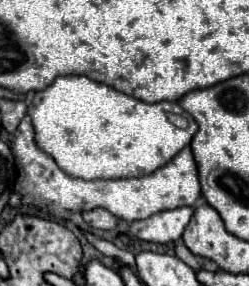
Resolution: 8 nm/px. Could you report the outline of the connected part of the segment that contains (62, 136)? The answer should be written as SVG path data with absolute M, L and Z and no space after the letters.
M83 75L57 77L53 85L35 93L27 113L33 119L37 145L49 153L65 173L79 179L123 179L153 173L155 169L167 165L167 161L171 161L179 149L187 147L199 129L195 119L183 107L179 107L179 103L143 103Z

